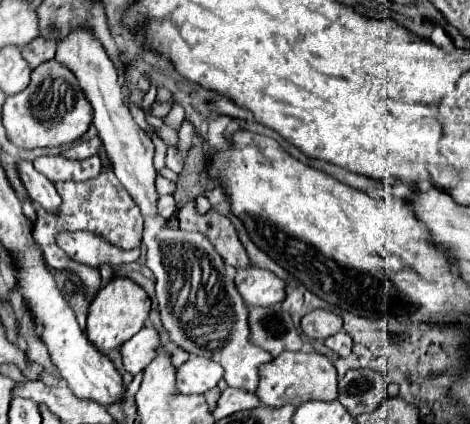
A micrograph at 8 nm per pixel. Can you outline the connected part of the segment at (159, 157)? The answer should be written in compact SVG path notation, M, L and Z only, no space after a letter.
M147 133L147 135L151 138L155 146L155 154L154 154L154 167L157 172L159 172L165 166L165 157L167 146L164 142L155 134Z

